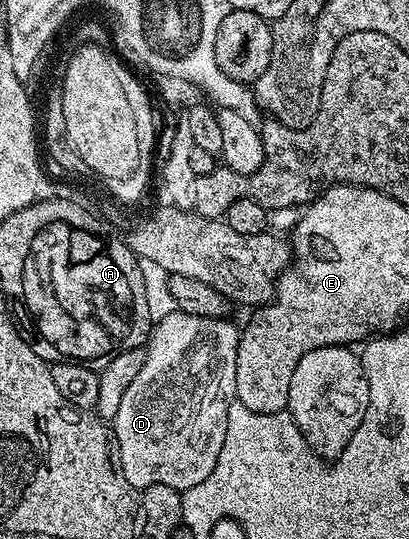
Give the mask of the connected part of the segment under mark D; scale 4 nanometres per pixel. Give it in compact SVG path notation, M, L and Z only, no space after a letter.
M177 311L153 326L145 346L144 367L140 367L140 375L132 379L128 391L124 391L120 411L116 411L112 422L122 474L134 489L163 485L185 491L196 487L196 483L204 483L204 479L212 475L216 459L220 459L220 447L224 447L224 431L228 431L228 407L236 399L236 351L240 329L232 322L225 317L208 319Z

